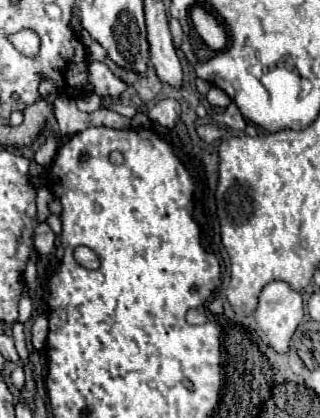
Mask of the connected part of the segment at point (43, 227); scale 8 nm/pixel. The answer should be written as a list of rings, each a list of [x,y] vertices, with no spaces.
[[[40,223],[36,227],[36,233],[34,233],[34,245],[38,249],[40,255],[48,255],[54,251],[54,241],[56,241],[56,235],[54,231],[46,225],[46,223]]]

